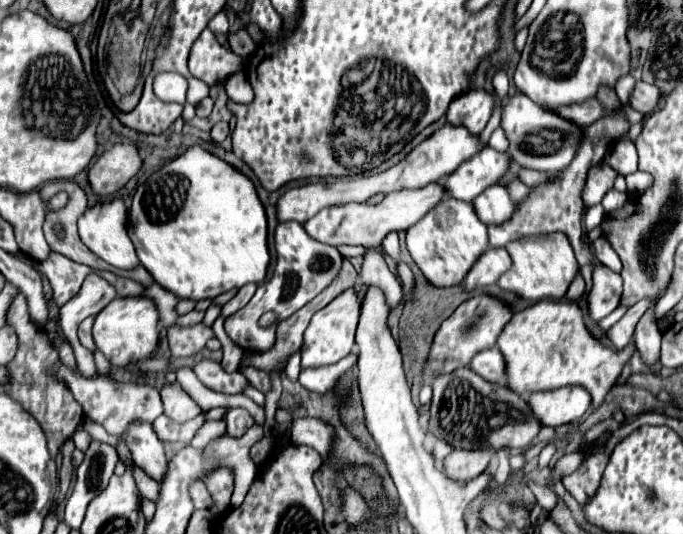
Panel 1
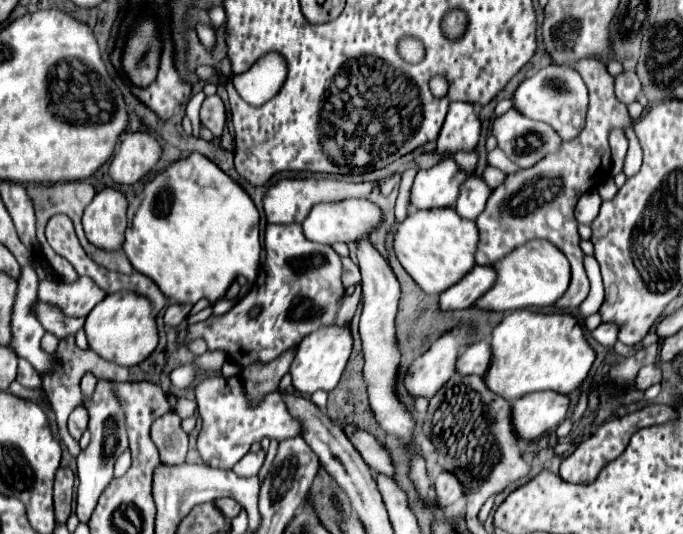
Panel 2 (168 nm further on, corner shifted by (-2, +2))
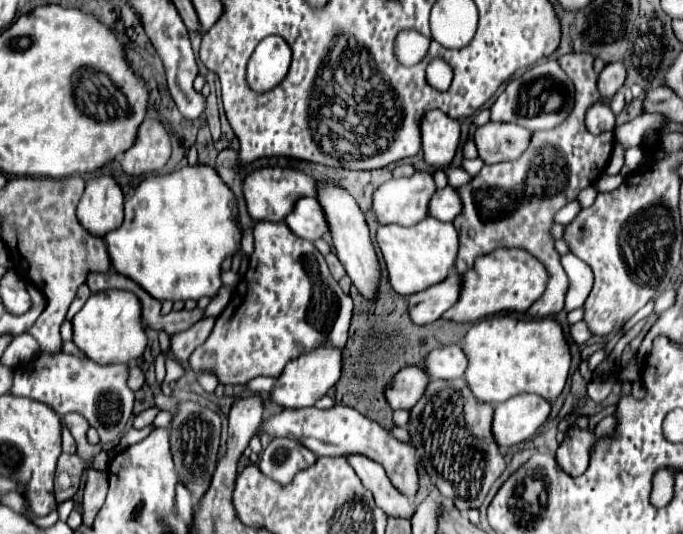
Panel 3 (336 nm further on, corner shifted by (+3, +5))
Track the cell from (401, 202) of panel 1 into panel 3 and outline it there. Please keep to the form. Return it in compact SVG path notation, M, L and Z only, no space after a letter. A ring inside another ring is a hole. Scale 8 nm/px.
M315 197L299 199L293 213L287 215L285 223L297 237L307 241L317 241L329 233L323 207Z

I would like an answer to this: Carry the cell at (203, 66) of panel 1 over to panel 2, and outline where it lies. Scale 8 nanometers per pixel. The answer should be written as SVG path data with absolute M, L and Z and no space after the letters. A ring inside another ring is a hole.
M196 24L196 32L204 46L208 46L208 48L214 46L214 28L210 24Z

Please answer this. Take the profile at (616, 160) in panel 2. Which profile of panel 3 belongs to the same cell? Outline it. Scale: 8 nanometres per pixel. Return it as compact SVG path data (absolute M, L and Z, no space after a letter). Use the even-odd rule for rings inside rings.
M595 103L587 111L585 125L587 125L589 133L593 133L593 135L599 135L599 133L605 133L605 131L613 131L615 129L615 115L611 113L609 105Z

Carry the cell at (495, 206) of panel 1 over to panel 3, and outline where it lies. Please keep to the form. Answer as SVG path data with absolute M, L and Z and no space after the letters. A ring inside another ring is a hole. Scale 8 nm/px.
M451 185L445 189L435 191L431 203L429 203L429 215L439 219L439 221L453 221L461 211L461 201L459 201L459 191Z

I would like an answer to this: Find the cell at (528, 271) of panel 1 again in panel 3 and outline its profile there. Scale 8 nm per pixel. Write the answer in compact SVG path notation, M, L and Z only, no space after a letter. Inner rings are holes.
M495 249L493 253L479 257L475 261L475 267L463 275L461 297L447 313L443 313L443 317L465 323L501 311L525 313L543 295L547 281L547 267L537 257L531 257L531 253L527 253L525 249Z

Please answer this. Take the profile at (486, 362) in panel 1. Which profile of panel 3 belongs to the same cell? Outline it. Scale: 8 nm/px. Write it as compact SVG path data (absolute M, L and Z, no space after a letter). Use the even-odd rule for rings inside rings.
M449 345L429 353L423 367L433 379L459 379L467 369L467 355L459 345Z

